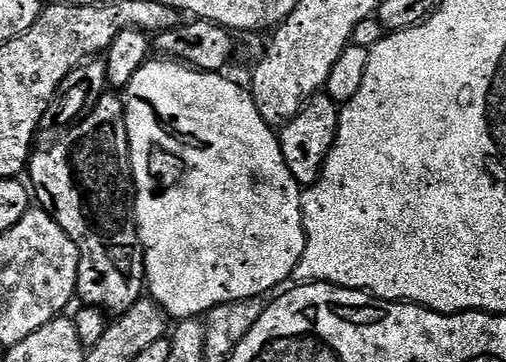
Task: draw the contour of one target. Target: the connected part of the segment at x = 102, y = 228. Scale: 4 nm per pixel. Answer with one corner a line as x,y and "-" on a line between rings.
101,93
91,109
75,124
69,125
49,150
33,149
26,167
35,205
48,213
78,248
76,298
83,305
97,306
112,316
124,314
146,294
144,247
140,245
140,234
136,230
132,161
128,151
128,129
124,123
124,104
125,99
115,93

